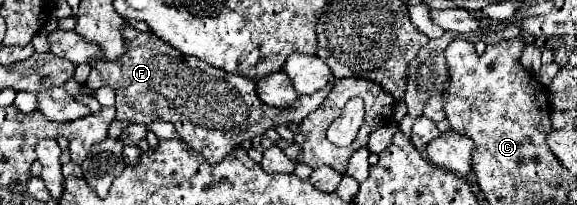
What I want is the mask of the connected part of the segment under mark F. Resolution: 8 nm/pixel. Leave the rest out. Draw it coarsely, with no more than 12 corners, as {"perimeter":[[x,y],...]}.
{"perimeter":[[121,30],[127,52],[87,86],[117,120],[171,122],[209,164],[317,110],[335,80],[283,110],[255,82]]}

